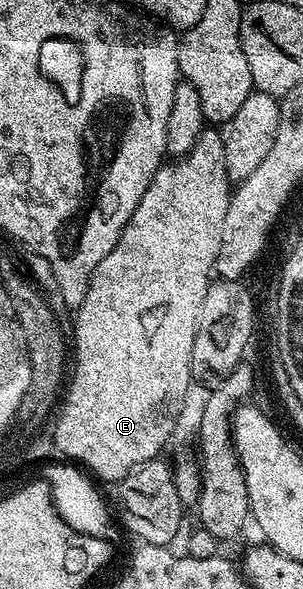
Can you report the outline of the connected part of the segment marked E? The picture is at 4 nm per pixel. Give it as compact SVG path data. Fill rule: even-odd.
M206 130L201 133L199 142L195 142L195 146L186 156L179 156L162 163L151 186L147 186L147 194L139 198L139 206L135 206L135 214L131 214L127 226L121 231L119 242L115 242L115 250L111 250L111 254L107 254L107 258L103 258L103 262L95 266L91 274L91 282L87 286L87 298L83 298L83 302L75 310L77 321L73 320L71 324L71 344L73 336L73 344L77 347L77 359L72 361L75 368L75 382L72 385L73 396L67 397L65 420L59 421L57 440L61 443L61 448L65 448L65 458L88 470L98 481L120 482L134 468L140 468L149 460L158 459L162 455L161 451L164 450L165 443L172 438L173 431L177 428L177 419L181 416L181 407L185 404L185 395L189 392L189 384L191 385L189 375L191 346L195 346L195 330L199 326L203 298L209 289L211 273L217 262L219 238L223 238L223 218L227 218L227 206L231 195L231 181L225 169L225 151L221 138L220 131Z

